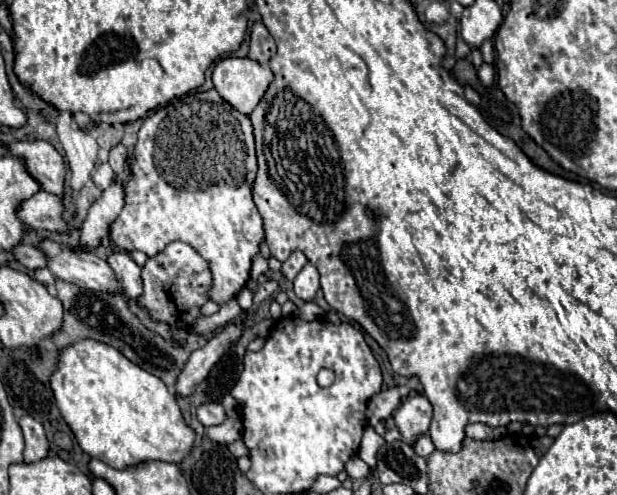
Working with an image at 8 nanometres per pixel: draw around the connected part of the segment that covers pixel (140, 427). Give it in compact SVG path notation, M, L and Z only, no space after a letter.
M81 340L61 350L51 388L65 422L91 458L125 470L149 460L181 464L191 454L195 430L187 426L177 398L157 376L129 362L113 346Z

